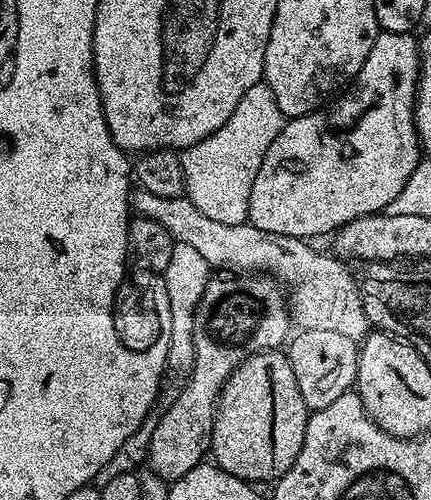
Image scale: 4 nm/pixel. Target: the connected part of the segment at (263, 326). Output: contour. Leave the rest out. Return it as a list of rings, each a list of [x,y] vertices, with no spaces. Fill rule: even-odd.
[[[220,272],[209,277],[208,284],[204,289],[204,299],[200,301],[194,318],[194,368],[190,372],[190,380],[186,384],[186,388],[182,388],[182,396],[178,396],[178,400],[174,400],[174,404],[170,404],[170,408],[159,415],[161,418],[157,420],[156,427],[153,428],[152,435],[148,438],[147,469],[153,470],[163,482],[171,484],[182,480],[182,476],[186,476],[186,472],[190,472],[190,468],[201,465],[205,461],[206,455],[212,448],[212,429],[216,419],[216,404],[220,400],[220,393],[224,391],[225,384],[232,379],[232,373],[246,359],[252,358],[255,354],[261,354],[264,350],[280,350],[289,341],[290,331],[288,332],[288,326],[290,327],[289,304],[286,301],[285,291],[282,289],[281,283],[267,273]]]

